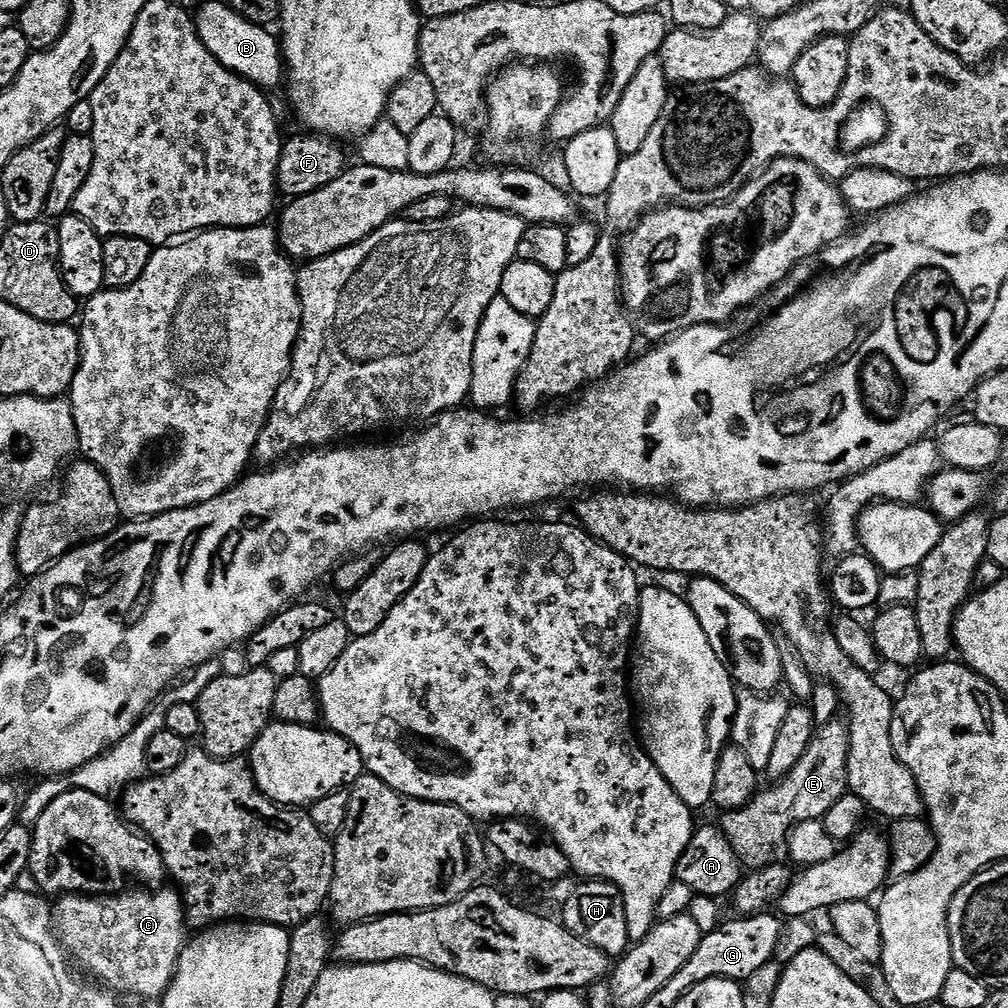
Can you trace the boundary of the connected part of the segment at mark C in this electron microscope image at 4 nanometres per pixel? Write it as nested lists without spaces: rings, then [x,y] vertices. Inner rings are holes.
[[[160,886],[155,890],[140,891],[144,892],[117,891],[115,894],[98,896],[83,894],[61,896],[55,901],[51,914],[60,947],[71,957],[75,967],[81,973],[87,974],[97,985],[121,997],[145,996],[146,999],[152,1000],[155,996],[156,999],[163,997],[164,992],[170,986],[172,976],[176,973],[178,966],[178,958],[189,939],[190,928],[186,923],[184,901],[175,887]]]

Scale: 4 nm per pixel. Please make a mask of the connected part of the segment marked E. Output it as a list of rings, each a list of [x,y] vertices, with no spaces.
[[[843,719],[831,720],[828,724],[821,724],[812,737],[810,746],[802,758],[798,758],[798,766],[790,770],[784,779],[777,780],[771,786],[757,791],[755,798],[745,808],[738,812],[724,812],[718,821],[720,833],[728,839],[734,854],[740,859],[745,869],[755,870],[777,863],[779,854],[787,845],[788,835],[796,825],[807,820],[823,820],[824,815],[840,798],[848,792],[848,726]]]

